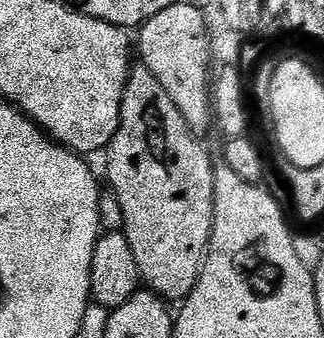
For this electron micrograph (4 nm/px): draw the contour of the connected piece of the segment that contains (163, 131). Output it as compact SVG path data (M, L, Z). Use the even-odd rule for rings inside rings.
M142 63L136 64L130 75L127 77L127 90L121 103L121 119L117 127L117 135L113 135L111 144L105 150L107 156L107 181L110 192L114 193L117 203L121 203L121 211L125 211L125 223L121 232L129 239L129 247L132 248L136 256L138 271L142 282L154 293L162 297L169 303L182 302L189 296L193 287L199 281L200 271L203 266L203 260L206 257L208 245L211 243L211 228L213 227L213 157L207 154L207 149L203 146L204 142L189 131L189 123L185 123L185 115L177 111L173 99L169 99L169 94L165 92L165 87L157 83L153 76L153 71L149 71Z

